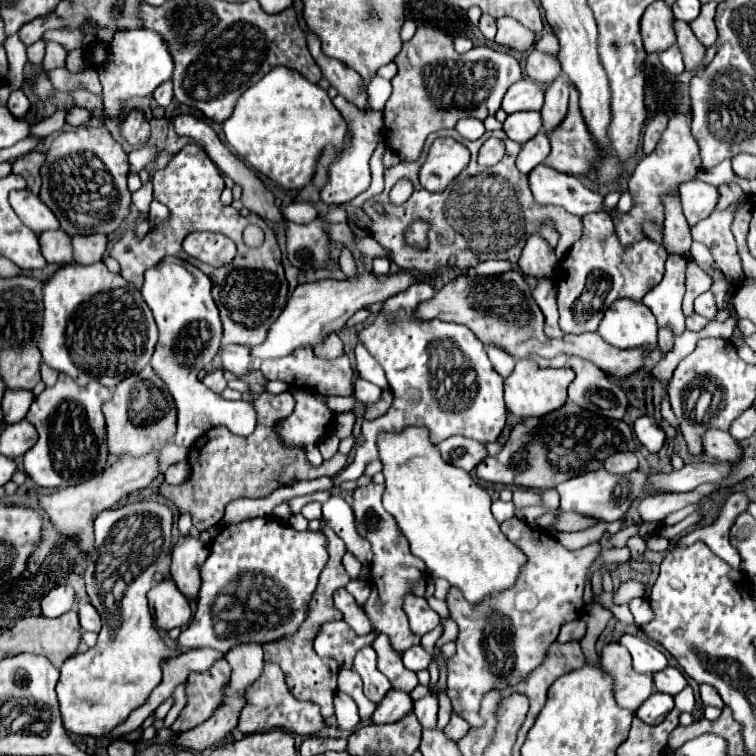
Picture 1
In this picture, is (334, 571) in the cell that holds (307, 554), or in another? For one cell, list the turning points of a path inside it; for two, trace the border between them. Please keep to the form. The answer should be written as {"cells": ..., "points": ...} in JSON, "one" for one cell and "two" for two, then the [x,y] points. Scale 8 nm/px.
{"cells":"two","points":[[307,619],[309,605],[317,590],[320,574],[323,572],[330,557],[329,553],[327,553],[326,537],[320,530]]}

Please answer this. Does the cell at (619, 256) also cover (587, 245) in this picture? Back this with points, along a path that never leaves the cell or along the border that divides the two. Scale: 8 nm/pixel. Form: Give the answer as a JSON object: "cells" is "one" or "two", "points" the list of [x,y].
{"cells":"one","points":[[603,265],[598,248]]}

